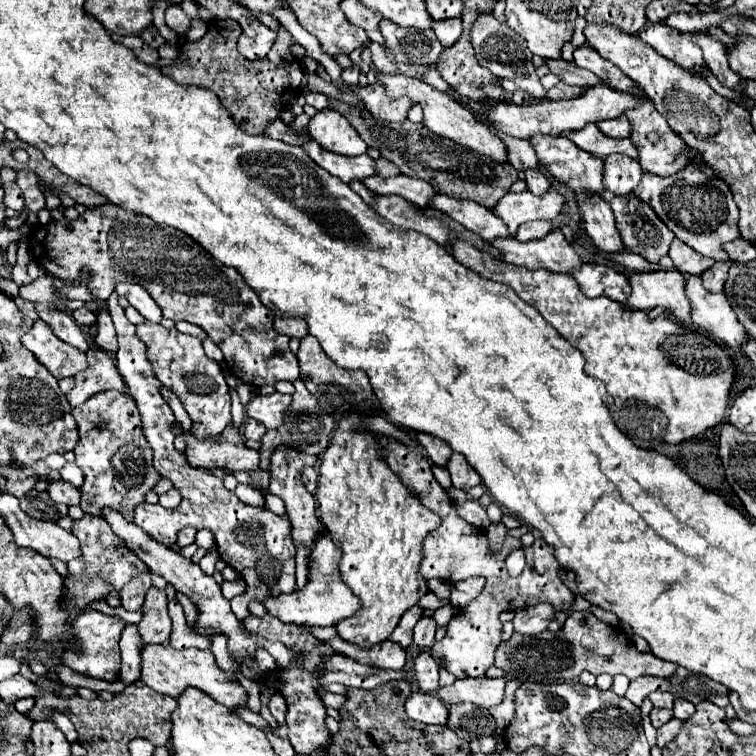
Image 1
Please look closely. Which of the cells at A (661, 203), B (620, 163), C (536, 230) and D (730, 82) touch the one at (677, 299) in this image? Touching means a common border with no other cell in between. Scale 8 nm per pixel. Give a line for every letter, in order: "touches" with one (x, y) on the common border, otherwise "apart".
A: apart
B: apart
C: apart
D: apart

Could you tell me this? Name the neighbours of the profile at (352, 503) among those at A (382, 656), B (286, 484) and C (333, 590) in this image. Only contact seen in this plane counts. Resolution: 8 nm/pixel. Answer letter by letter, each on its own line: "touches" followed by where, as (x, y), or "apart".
A: touches (360, 645)
B: touches (317, 512)
C: touches (343, 578)

